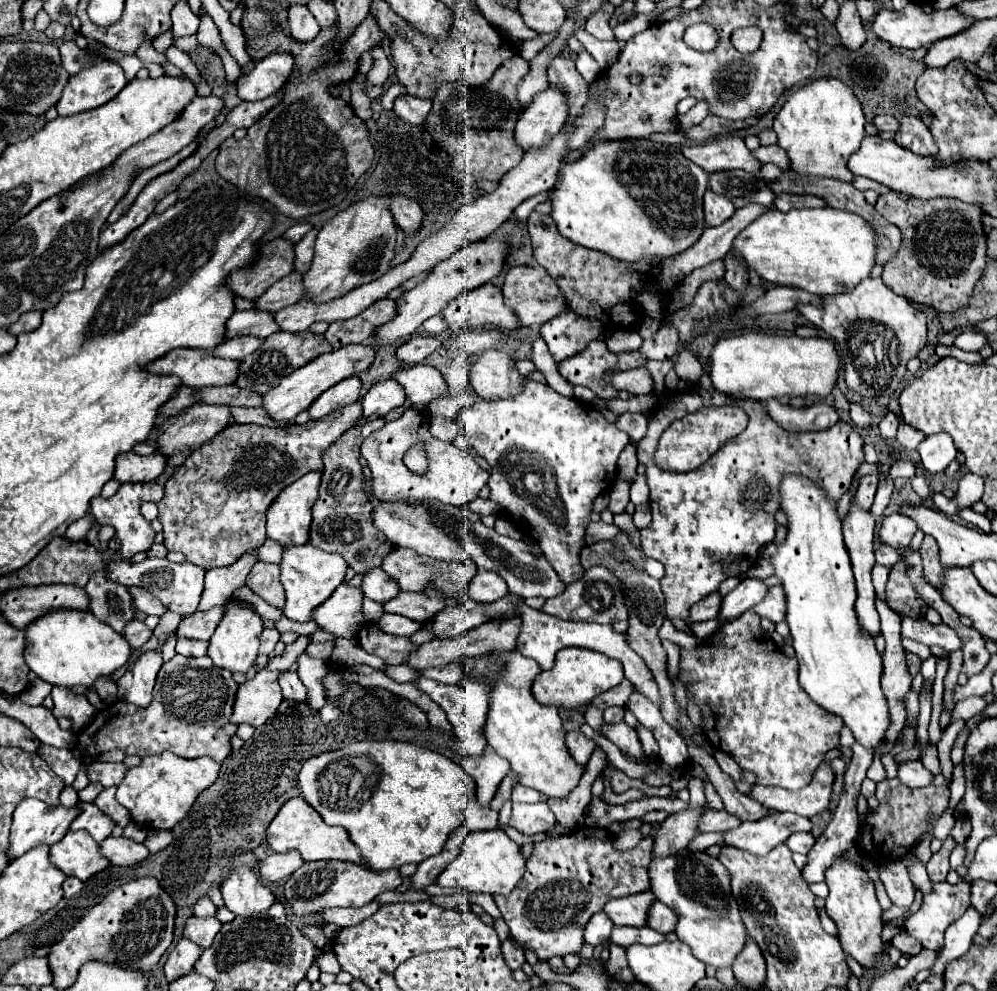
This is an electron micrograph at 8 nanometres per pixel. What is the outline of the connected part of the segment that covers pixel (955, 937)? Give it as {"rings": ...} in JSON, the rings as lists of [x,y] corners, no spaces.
{"rings":[[[970,907],[958,921],[954,921],[948,931],[946,931],[946,943],[940,951],[940,957],[936,959],[934,967],[930,969],[936,975],[944,973],[944,967],[952,961],[958,959],[960,955],[964,955],[970,945],[972,945],[972,937],[976,935],[980,925],[980,915],[978,911],[974,911],[974,907]]]}

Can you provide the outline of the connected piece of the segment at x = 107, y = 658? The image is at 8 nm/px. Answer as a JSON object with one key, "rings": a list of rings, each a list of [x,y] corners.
{"rings":[[[52,611],[26,629],[26,665],[46,683],[66,689],[74,685],[94,685],[98,677],[112,675],[128,661],[130,653],[132,649],[122,635],[84,611]]]}

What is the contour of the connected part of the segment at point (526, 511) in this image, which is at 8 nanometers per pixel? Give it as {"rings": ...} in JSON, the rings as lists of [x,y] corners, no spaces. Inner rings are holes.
{"rings":[[[528,381],[516,399],[502,399],[498,403],[476,401],[474,405],[464,407],[458,423],[466,427],[476,453],[482,455],[492,467],[488,481],[492,491],[490,499],[506,509],[512,521],[516,521],[530,539],[538,541],[562,583],[570,585],[576,579],[582,579],[584,567],[580,565],[580,549],[584,547],[592,501],[612,487],[616,479],[616,461],[624,445],[630,441],[628,435],[608,423],[590,403],[564,397],[552,387],[536,381]]]}

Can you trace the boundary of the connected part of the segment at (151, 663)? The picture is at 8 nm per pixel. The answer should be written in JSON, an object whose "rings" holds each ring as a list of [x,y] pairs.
{"rings":[[[148,651],[134,661],[126,675],[118,681],[118,697],[136,707],[148,707],[152,703],[152,689],[156,683],[156,675],[162,667],[162,657],[156,651]]]}

